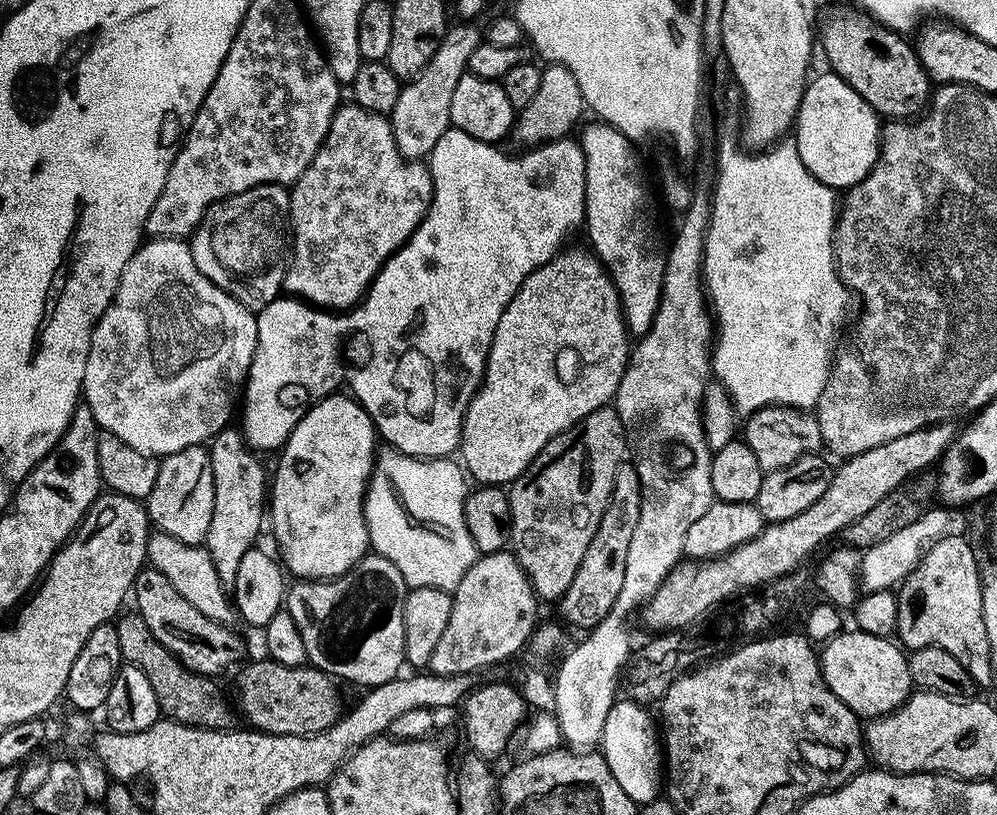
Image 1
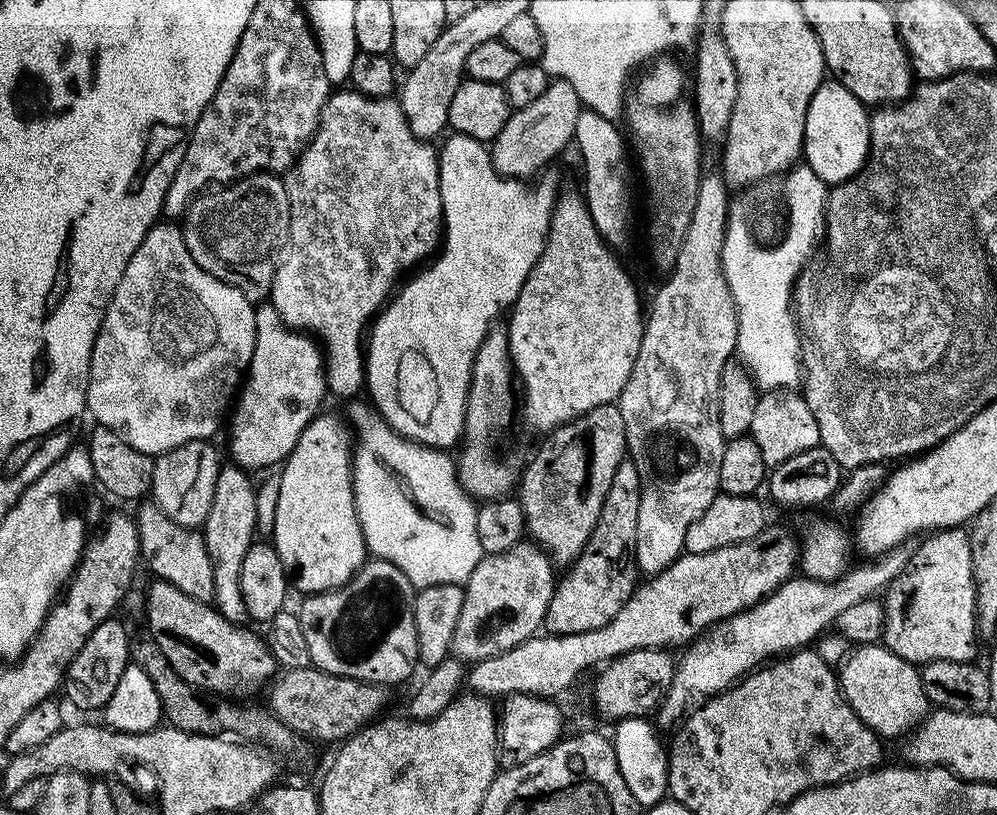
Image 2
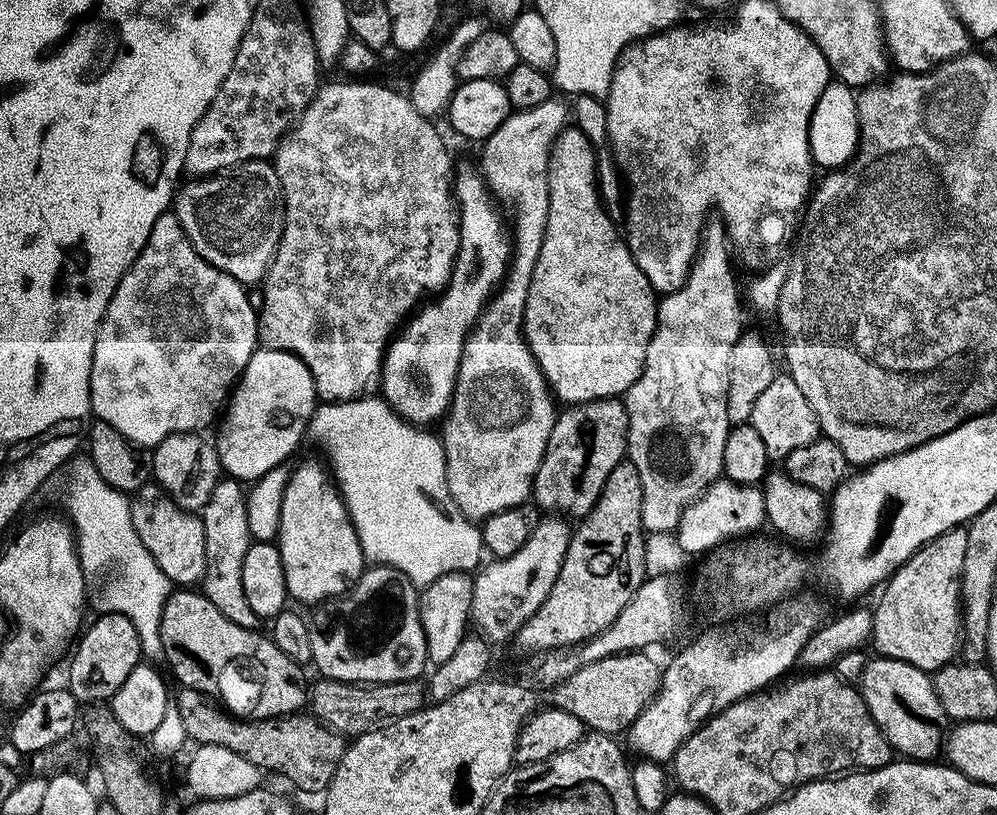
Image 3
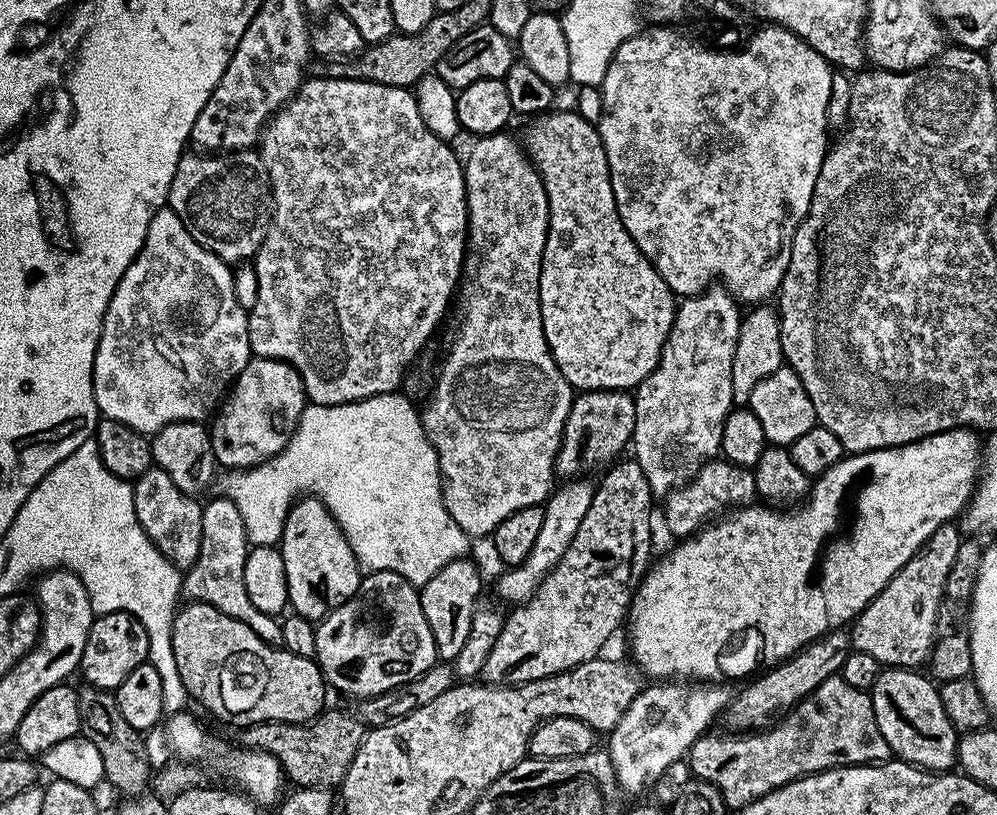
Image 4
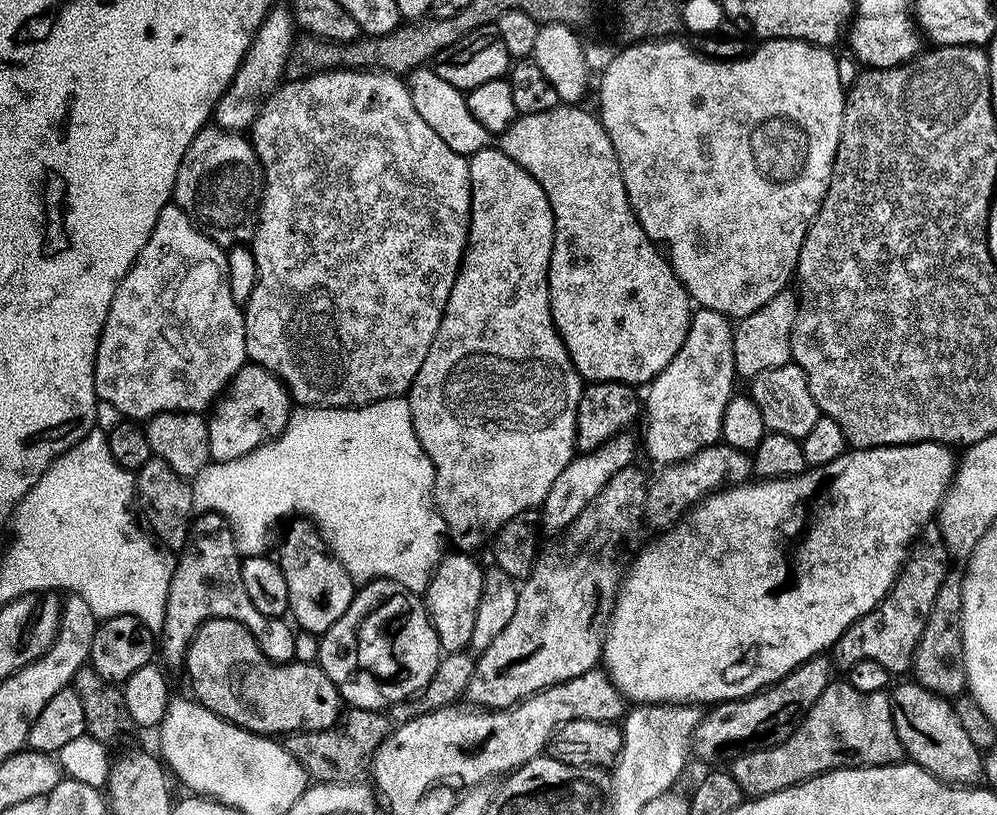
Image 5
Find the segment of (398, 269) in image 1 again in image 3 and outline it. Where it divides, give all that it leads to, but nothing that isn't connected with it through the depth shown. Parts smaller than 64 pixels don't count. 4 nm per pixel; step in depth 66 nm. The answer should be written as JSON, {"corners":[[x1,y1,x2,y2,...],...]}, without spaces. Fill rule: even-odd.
{"corners":[[475,163,464,164,461,168,459,165,455,169,454,195,458,201,460,214,460,249,452,267,452,276,448,280,448,285,443,288,442,294,435,297,436,304,425,303,419,310,413,311,403,327,393,335,388,350,384,354,384,365,380,371,378,388,379,391,384,391,381,392,382,399,403,420,409,420,411,424,417,426,432,426,428,424,434,423,436,419,437,423,447,413,448,404,452,401,452,391,456,385,456,375,466,338,480,319,484,305,492,299,496,289,500,287,510,263,509,233,505,225,504,228,500,225,500,216,496,213,497,205,494,203,494,197,489,192,487,184,484,183,484,177,480,175],[257,347,250,362,246,362,244,372,236,381,218,420,220,429,217,430,216,436,214,435,214,443,221,469,233,480,255,482,270,470,281,467,285,463,284,459,299,446,300,439,305,439,308,424,312,421,312,414,317,407,314,378,306,362,286,350]]}

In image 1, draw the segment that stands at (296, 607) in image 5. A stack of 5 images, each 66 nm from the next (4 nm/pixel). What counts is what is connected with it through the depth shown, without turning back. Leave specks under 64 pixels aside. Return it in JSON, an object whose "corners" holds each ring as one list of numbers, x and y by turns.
{"corners":[[333,394,316,401,279,449,276,473,270,476,270,528,280,543,279,559,293,577,302,580,335,580,351,570,369,551,364,517,364,494,378,455,378,433,370,414,351,395]]}

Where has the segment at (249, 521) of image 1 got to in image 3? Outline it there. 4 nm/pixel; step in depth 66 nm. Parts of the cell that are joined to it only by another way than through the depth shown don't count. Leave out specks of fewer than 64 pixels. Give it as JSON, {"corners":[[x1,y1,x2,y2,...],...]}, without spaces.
{"corners":[[221,478,216,481,214,490,202,510,204,533,206,534,206,570,202,581,204,597,230,622,243,628,259,629,261,617,250,610,250,601,246,599,246,590,242,590,242,562,246,562,246,550,253,544,252,531,248,521,248,497,241,481]]}

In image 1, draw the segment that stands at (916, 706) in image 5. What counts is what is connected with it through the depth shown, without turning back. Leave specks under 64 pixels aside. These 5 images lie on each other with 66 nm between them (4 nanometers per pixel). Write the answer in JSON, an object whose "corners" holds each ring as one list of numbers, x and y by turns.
{"corners":[[841,631,819,649,820,669,826,686,830,686,830,690,834,690,834,694,838,694,838,698,842,698,842,702,846,702,846,706,850,706,850,710,861,718,888,716,896,708,901,708,914,691,905,649,895,639,887,636,851,631]]}

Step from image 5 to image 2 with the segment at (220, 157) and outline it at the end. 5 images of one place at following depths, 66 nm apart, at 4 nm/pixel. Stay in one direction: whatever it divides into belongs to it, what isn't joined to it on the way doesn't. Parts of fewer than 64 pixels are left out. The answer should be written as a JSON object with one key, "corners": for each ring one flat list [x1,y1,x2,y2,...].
{"corners":[[252,172,233,180,231,184,201,192,193,198,182,217,184,241,194,262,198,262,202,270,214,274,214,278,237,288,244,297,253,302,269,299,277,263,288,247,289,230,290,202,286,186,279,175,271,172]]}

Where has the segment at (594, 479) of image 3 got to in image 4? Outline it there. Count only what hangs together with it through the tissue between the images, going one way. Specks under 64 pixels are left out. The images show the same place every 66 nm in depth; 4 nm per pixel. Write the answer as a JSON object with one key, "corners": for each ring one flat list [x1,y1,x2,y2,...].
{"corners":[[605,390,603,392,581,391,573,395,570,414,566,418,566,426,562,434,560,449,556,455,555,475,560,478,584,478,595,468,603,469,611,465,621,455,623,448,629,447,634,434,634,422,636,421,636,401,627,391]]}

